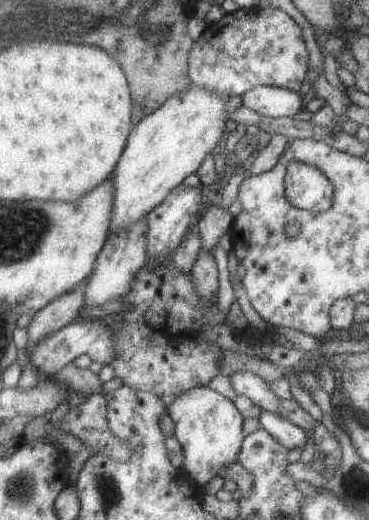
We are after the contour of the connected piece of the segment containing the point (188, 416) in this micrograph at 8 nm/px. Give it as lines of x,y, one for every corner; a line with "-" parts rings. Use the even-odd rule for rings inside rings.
209,386
196,387
179,394
170,403
169,415
175,423
175,435
184,445
186,460
183,470
199,490
218,475
222,467
238,461
246,438
243,433
245,419
232,399

